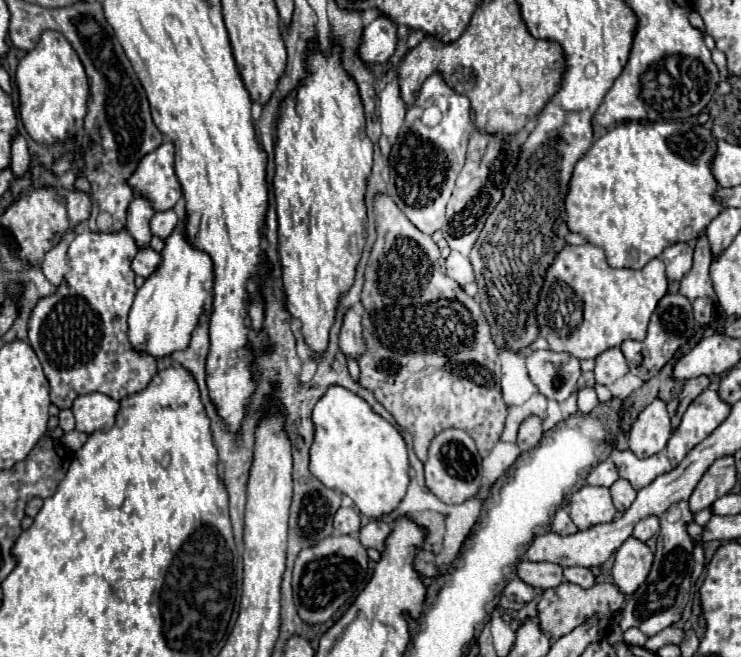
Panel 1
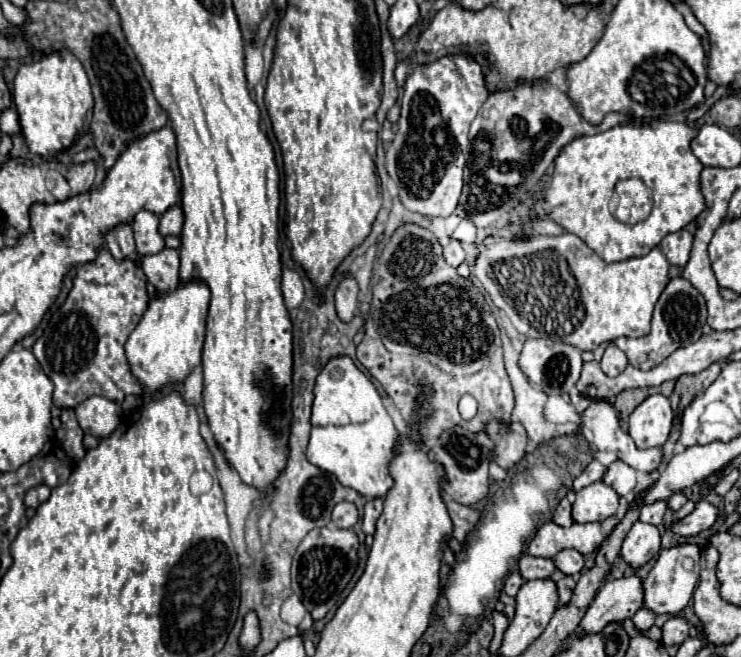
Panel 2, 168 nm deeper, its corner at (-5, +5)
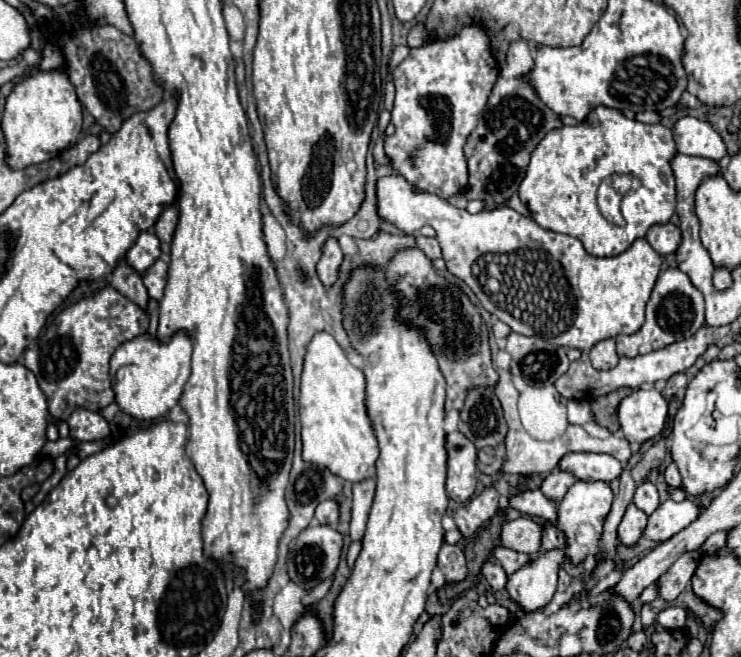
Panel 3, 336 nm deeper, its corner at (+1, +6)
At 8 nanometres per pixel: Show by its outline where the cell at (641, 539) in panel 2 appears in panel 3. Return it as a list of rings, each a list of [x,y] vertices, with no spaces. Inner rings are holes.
[[[631,502],[619,524],[619,540],[625,546],[635,546],[635,542],[643,536],[643,526],[647,526],[647,514]]]

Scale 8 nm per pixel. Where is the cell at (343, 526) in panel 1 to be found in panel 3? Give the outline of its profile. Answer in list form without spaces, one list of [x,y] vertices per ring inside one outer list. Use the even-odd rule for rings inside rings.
[[[325,500],[315,508],[315,518],[319,520],[319,524],[329,524],[329,526],[337,526],[339,520],[339,506],[335,500]]]

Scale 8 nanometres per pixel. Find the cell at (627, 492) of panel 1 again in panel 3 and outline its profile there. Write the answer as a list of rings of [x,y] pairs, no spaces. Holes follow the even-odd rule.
[[[569,452],[559,460],[559,470],[571,472],[583,482],[611,482],[621,476],[623,468],[619,460],[609,454],[591,454],[591,452]]]

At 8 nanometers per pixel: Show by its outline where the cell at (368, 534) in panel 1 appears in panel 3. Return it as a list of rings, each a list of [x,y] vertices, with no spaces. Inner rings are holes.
[[[365,478],[353,484],[353,518],[351,518],[351,540],[361,540],[365,534],[367,514],[375,498],[375,480]]]

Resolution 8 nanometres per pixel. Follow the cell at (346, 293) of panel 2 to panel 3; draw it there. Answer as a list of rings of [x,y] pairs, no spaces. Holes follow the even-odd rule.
[[[327,238],[323,244],[323,254],[317,262],[317,274],[325,286],[331,286],[337,280],[341,260],[343,260],[343,252],[339,248],[337,238]]]

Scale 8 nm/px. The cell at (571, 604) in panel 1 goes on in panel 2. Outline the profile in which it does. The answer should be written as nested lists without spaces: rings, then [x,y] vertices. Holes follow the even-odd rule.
[[[565,575],[557,581],[557,591],[559,591],[559,607],[565,607],[569,601],[571,601],[571,595],[573,595],[573,589],[575,589],[575,579]]]

